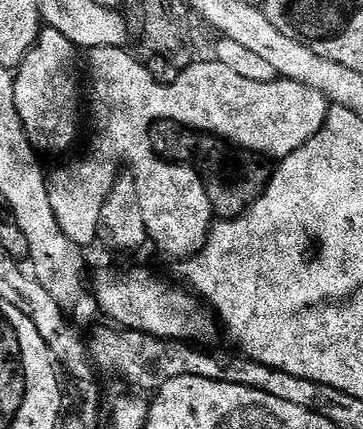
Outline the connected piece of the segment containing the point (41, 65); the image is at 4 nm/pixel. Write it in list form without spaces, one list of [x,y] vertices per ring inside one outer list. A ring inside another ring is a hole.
[[[44,28],[36,44],[16,67],[16,112],[20,112],[26,134],[39,151],[62,154],[72,149],[78,138],[78,129],[82,126],[82,114],[78,111],[78,54],[79,47],[74,46],[64,32]]]

